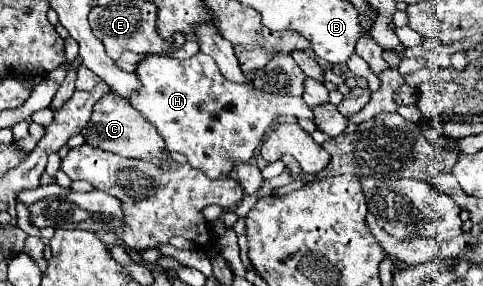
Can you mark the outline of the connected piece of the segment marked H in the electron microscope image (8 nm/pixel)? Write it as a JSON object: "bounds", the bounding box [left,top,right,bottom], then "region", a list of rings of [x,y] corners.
{"bounds":[126,53,312,179],"region":[[[198,53],[190,59],[176,59],[170,55],[144,55],[136,65],[136,77],[140,87],[132,91],[130,99],[126,99],[148,123],[156,127],[160,137],[166,143],[168,151],[178,151],[188,157],[188,163],[212,179],[218,175],[226,175],[232,171],[236,161],[248,161],[256,147],[262,143],[264,133],[270,129],[272,121],[278,115],[292,115],[292,117],[306,117],[312,119],[310,107],[300,97],[292,95],[272,95],[258,87],[250,87],[248,83],[234,83],[228,81],[220,71],[214,59],[204,53]]]}

